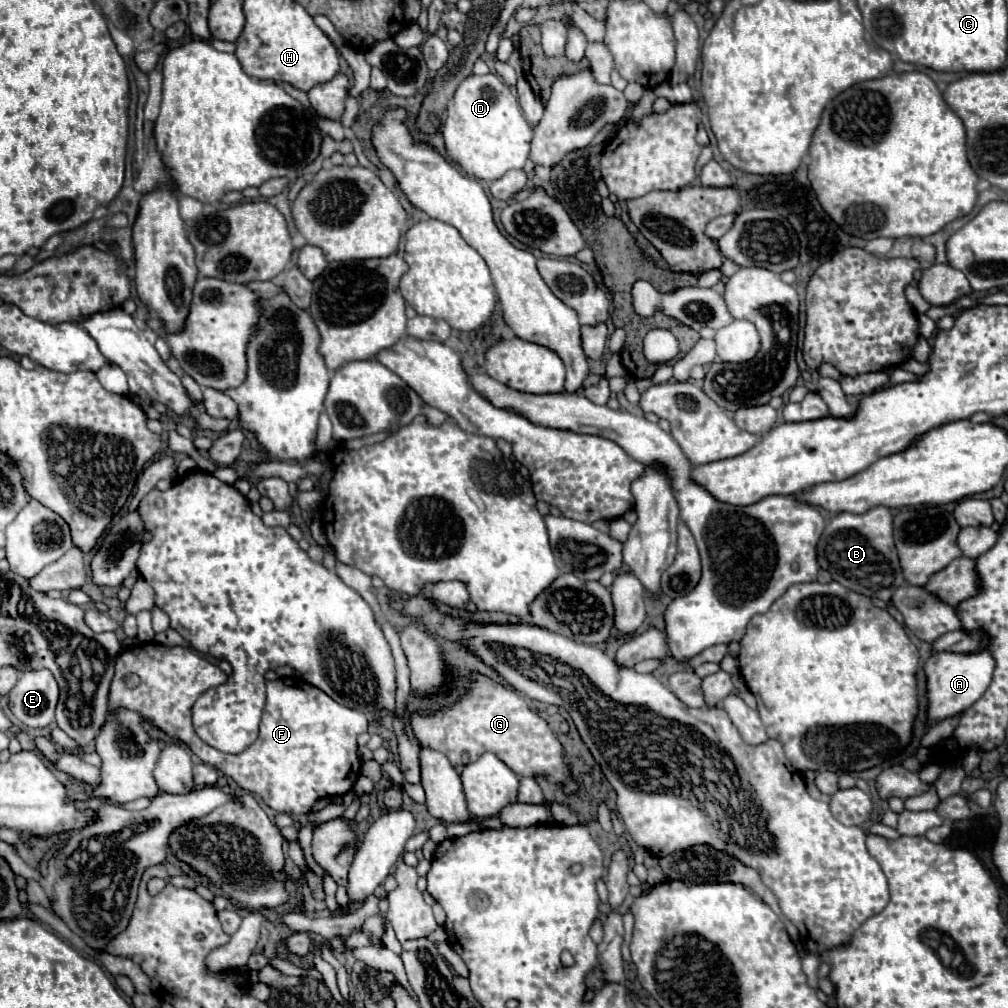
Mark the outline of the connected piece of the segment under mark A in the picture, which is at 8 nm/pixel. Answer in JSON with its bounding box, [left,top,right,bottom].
[924,648,996,722]

